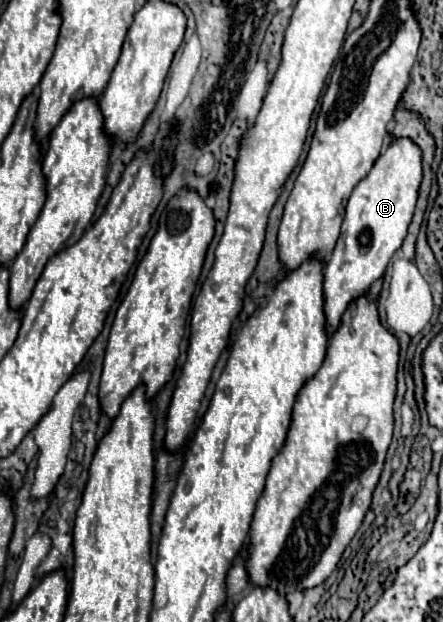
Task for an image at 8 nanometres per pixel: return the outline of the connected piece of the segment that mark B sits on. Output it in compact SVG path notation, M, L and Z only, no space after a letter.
M398 138L384 148L370 174L354 188L346 206L340 238L324 268L324 316L328 336L340 326L348 304L370 290L384 274L394 252L402 246L422 182L420 156L422 154L412 140Z

